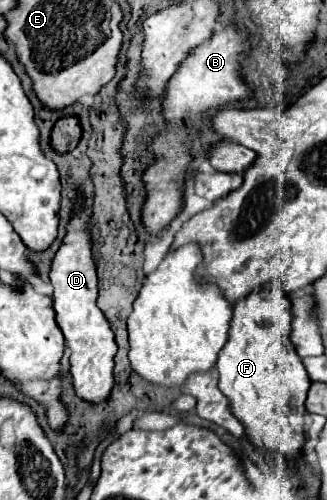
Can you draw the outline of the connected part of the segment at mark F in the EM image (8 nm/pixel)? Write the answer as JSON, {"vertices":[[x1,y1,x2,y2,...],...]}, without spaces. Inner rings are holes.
{"vertices":[[267,283,235,301,227,335,229,339,219,351,215,367,219,371,219,389,227,395,231,411,243,421,253,445,263,451,283,453,285,459,297,459,307,441,305,397,311,381,289,339,289,295,281,287]]}

